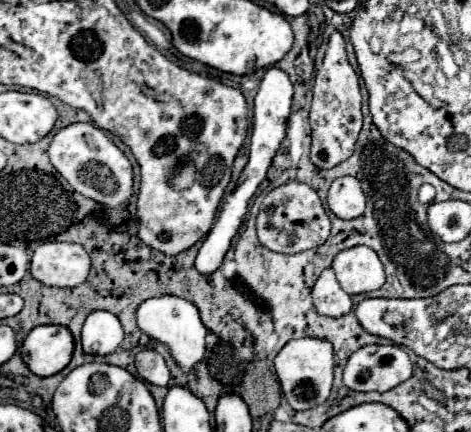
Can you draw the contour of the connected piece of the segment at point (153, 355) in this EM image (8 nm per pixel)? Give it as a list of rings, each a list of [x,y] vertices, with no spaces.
[[[141,350],[135,356],[135,368],[139,376],[153,384],[153,386],[167,386],[169,384],[169,368],[165,366],[165,360],[159,352],[155,350]]]

